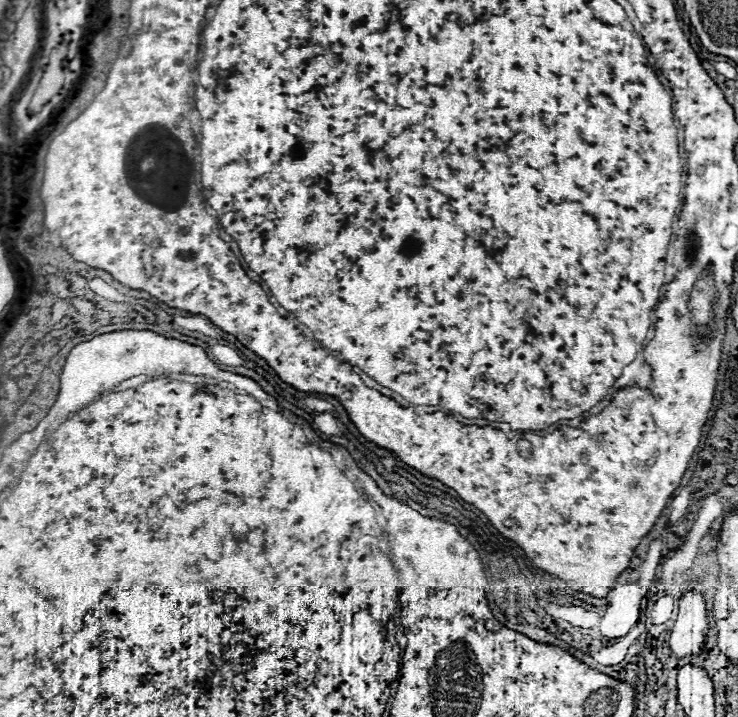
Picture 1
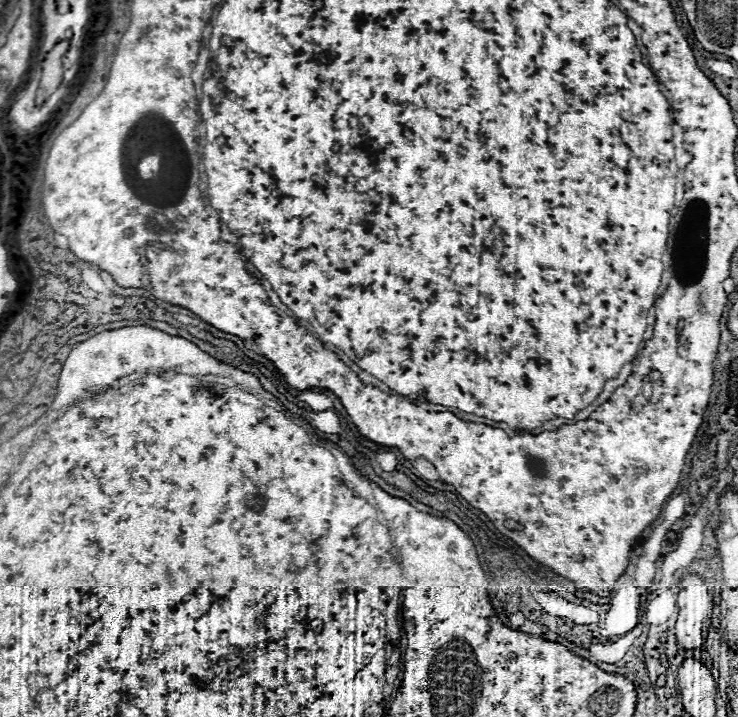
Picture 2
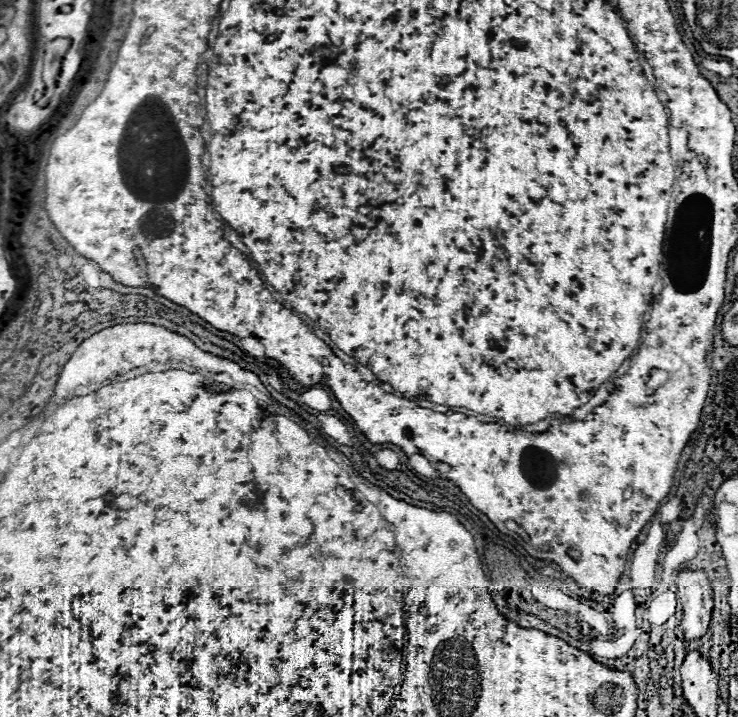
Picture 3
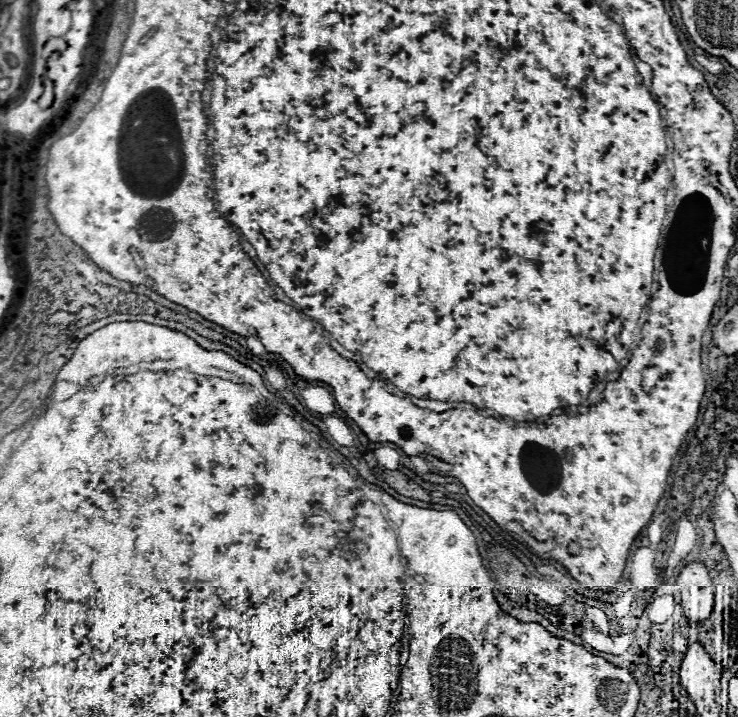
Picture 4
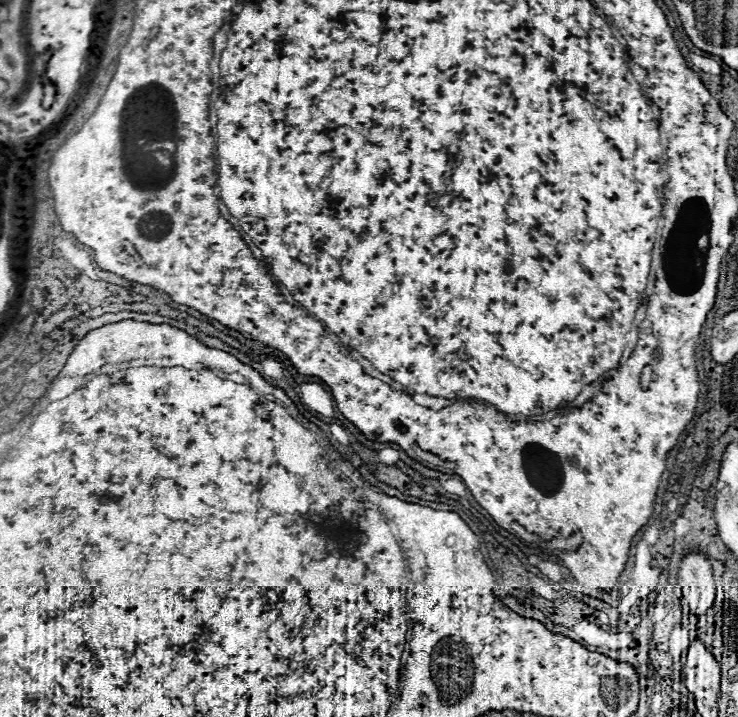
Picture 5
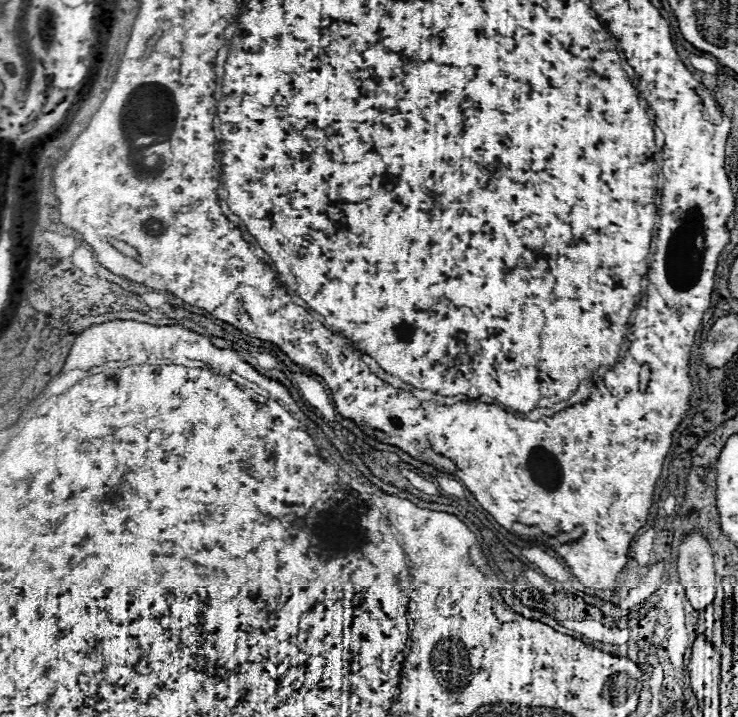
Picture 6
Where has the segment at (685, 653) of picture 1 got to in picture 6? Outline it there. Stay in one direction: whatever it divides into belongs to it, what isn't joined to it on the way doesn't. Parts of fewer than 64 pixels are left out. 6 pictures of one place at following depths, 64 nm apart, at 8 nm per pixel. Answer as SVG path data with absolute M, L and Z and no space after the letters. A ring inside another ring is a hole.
M690 534L678 548L678 576L694 610L704 610L714 600L712 548L702 534Z

